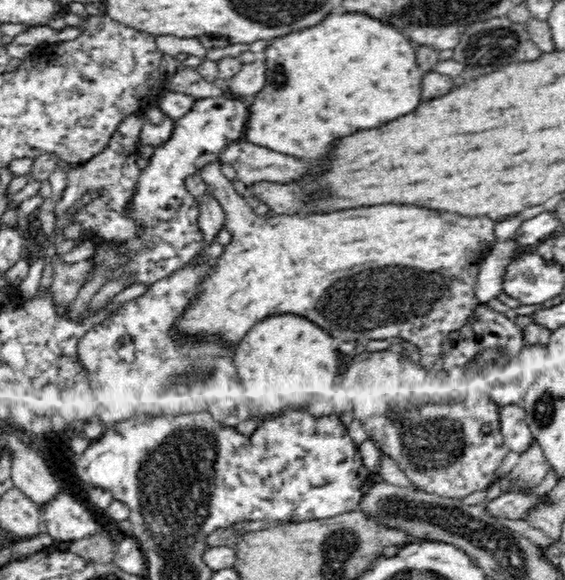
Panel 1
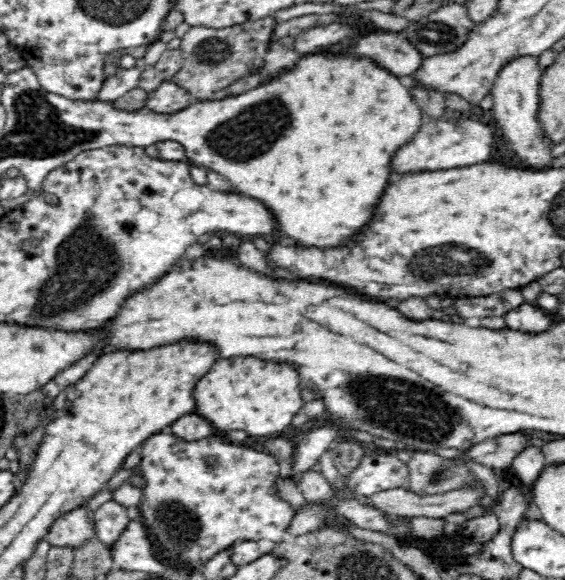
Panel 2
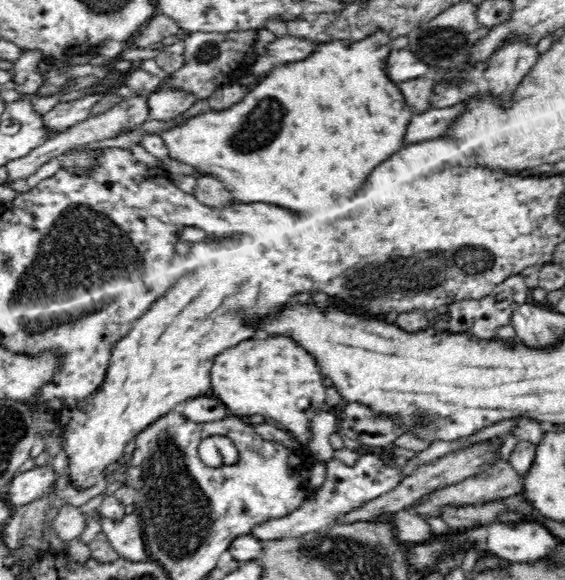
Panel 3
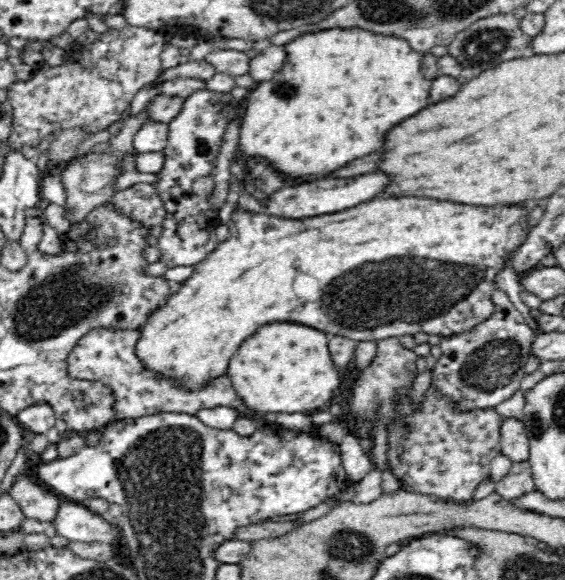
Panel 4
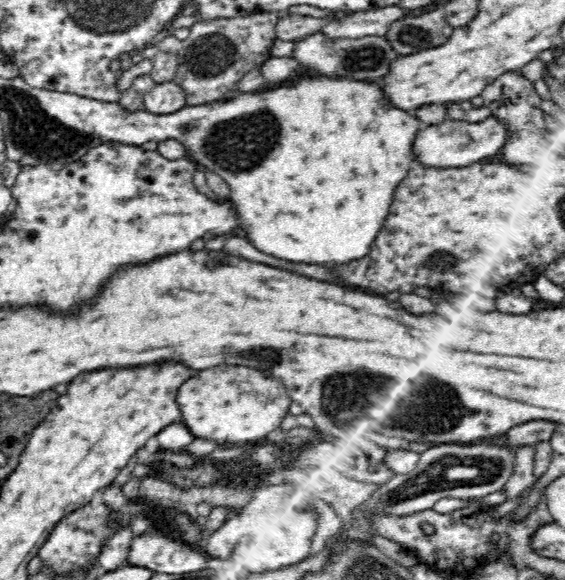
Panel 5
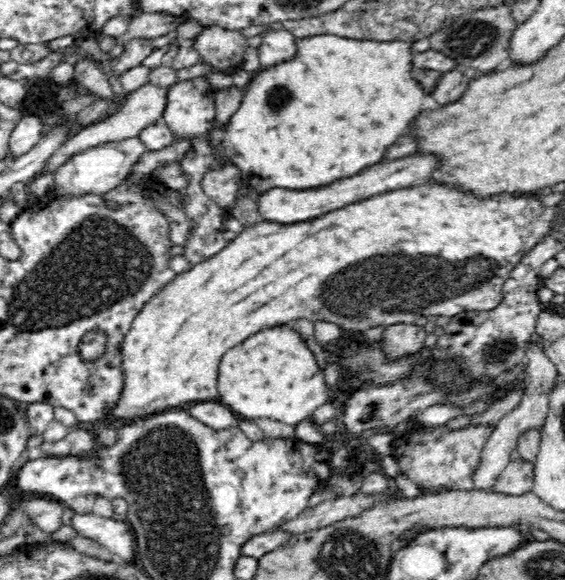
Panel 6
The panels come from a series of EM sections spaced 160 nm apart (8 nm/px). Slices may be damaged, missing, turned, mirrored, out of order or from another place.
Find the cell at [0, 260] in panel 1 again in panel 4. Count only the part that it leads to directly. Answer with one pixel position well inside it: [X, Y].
[19, 188]

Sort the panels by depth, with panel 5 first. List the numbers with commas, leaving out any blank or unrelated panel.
5, 2, 3, 6, 4, 1

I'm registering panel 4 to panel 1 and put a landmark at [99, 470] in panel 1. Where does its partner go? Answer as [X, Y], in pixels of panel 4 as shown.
[93, 471]

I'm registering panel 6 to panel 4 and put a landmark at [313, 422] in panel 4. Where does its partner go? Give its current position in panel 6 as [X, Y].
[311, 421]

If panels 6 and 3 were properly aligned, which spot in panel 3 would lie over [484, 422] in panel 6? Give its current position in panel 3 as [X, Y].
[476, 428]

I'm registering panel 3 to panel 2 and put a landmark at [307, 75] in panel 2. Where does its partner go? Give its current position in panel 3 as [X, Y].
[298, 81]

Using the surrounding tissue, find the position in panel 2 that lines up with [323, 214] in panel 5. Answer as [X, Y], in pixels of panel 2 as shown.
[327, 209]

